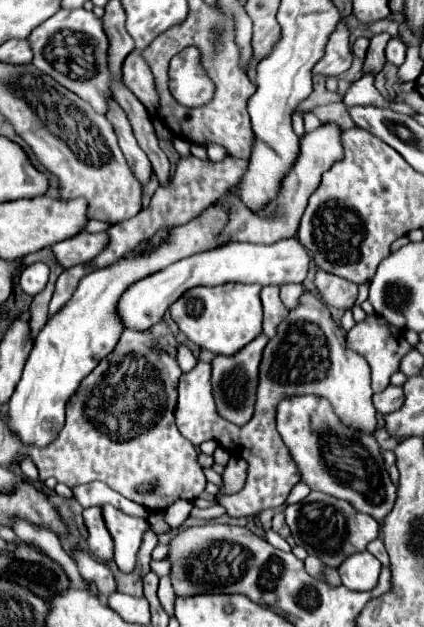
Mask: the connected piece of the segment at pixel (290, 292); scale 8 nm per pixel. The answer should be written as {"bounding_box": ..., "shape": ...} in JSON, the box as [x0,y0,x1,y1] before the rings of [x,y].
{"bounding_box":[280,283,304,309],"shape":[[[288,283],[288,285],[280,287],[280,299],[288,309],[292,309],[292,307],[296,307],[296,303],[300,303],[302,293],[304,293],[304,287],[300,283],[298,285]]]}

